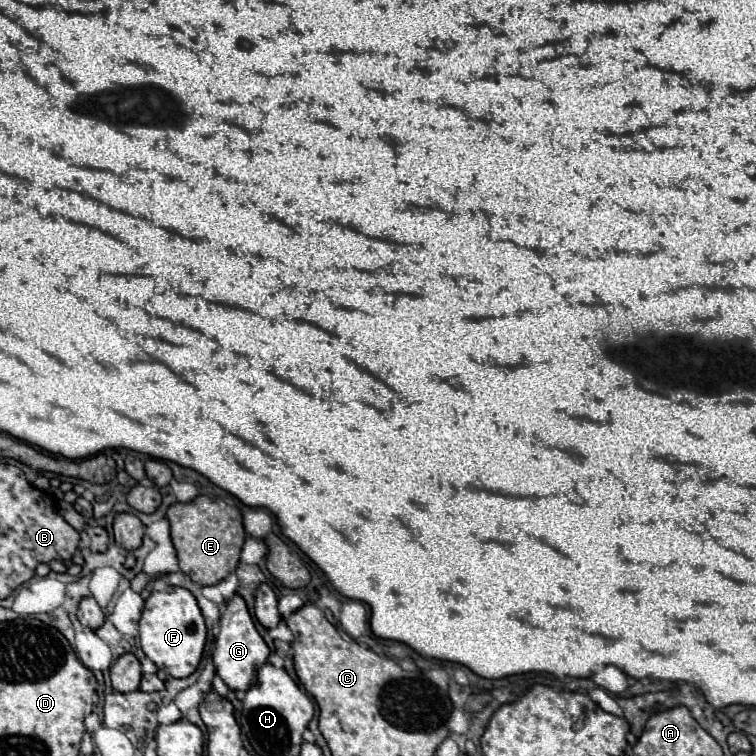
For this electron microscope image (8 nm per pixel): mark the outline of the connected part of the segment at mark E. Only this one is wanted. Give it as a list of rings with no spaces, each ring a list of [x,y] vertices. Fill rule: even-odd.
[[[197,496],[191,502],[175,502],[167,510],[171,538],[177,550],[179,568],[197,584],[211,586],[221,582],[239,564],[241,546],[245,542],[243,516],[239,508],[227,506],[221,498]]]

